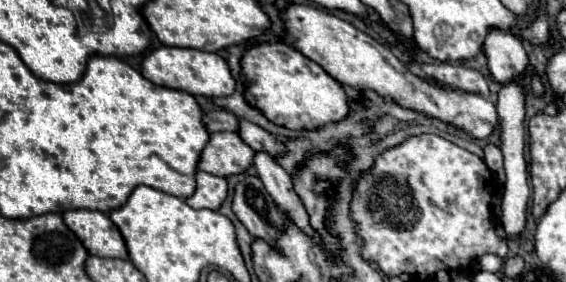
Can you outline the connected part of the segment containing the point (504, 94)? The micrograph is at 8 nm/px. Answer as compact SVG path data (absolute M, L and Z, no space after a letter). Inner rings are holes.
M510 81L502 85L498 93L498 117L500 117L500 133L502 133L502 153L504 153L504 169L506 169L506 185L502 199L502 225L508 237L520 235L526 223L526 207L528 207L528 177L526 177L526 161L524 161L524 93L518 81Z

